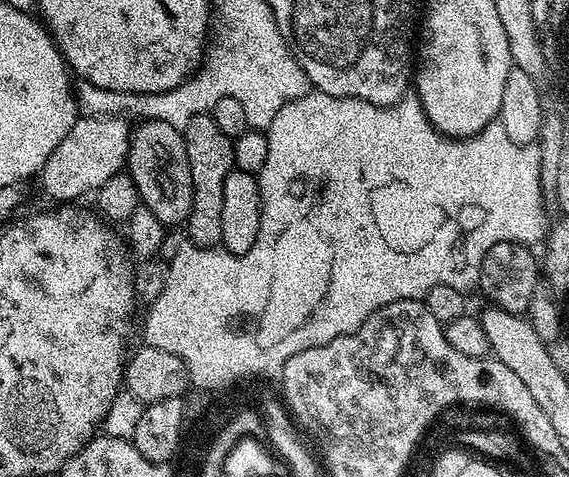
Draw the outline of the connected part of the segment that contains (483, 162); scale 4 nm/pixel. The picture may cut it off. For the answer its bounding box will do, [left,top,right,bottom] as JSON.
[142,89,547,386]

